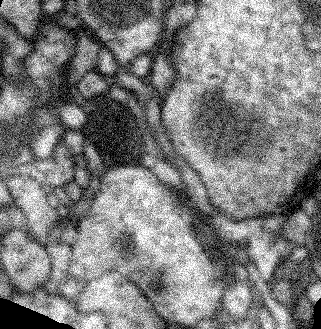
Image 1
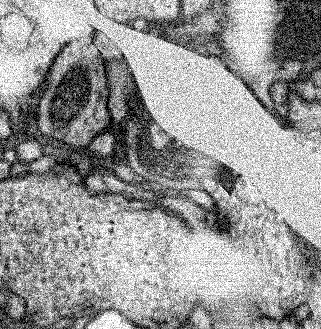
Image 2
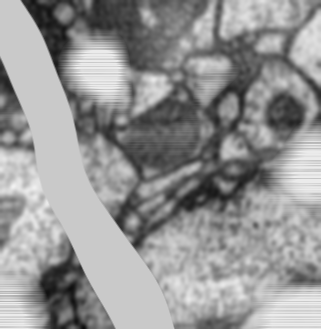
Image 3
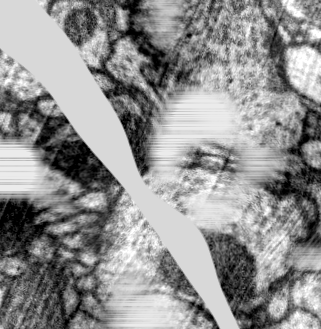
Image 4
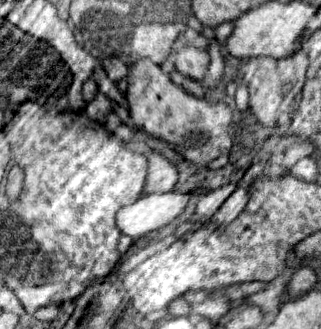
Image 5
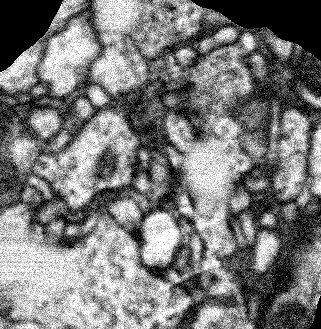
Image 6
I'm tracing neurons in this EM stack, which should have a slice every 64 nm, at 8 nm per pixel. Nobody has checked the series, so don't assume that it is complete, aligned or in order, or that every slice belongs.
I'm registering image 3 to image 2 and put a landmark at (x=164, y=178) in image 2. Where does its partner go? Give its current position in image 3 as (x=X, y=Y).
(x=169, y=169)

